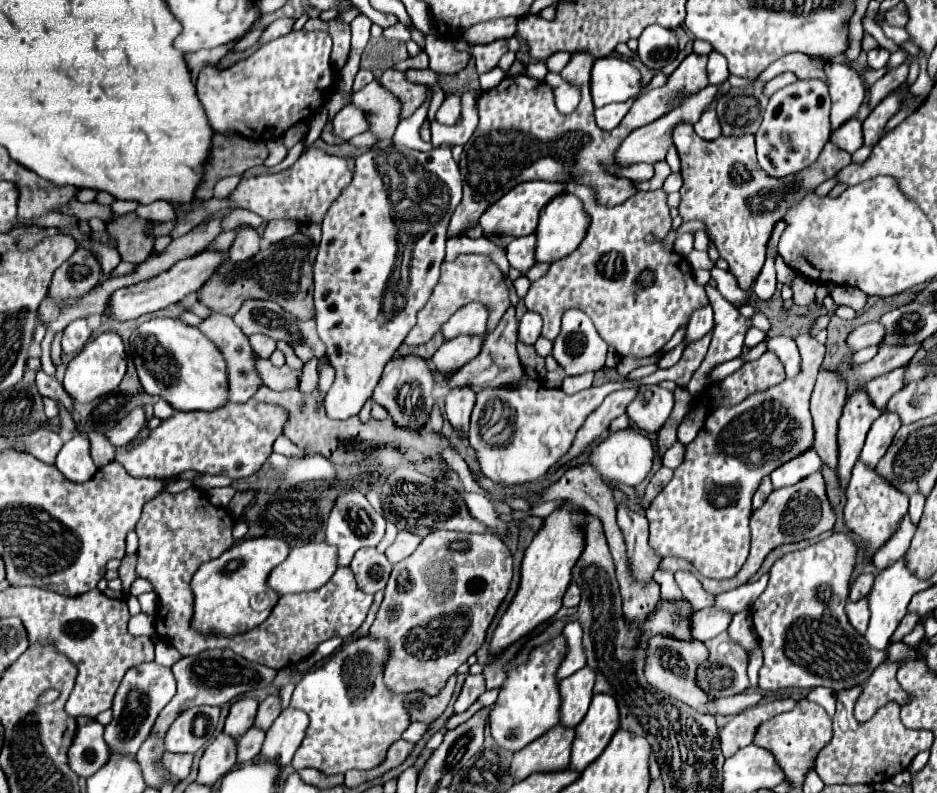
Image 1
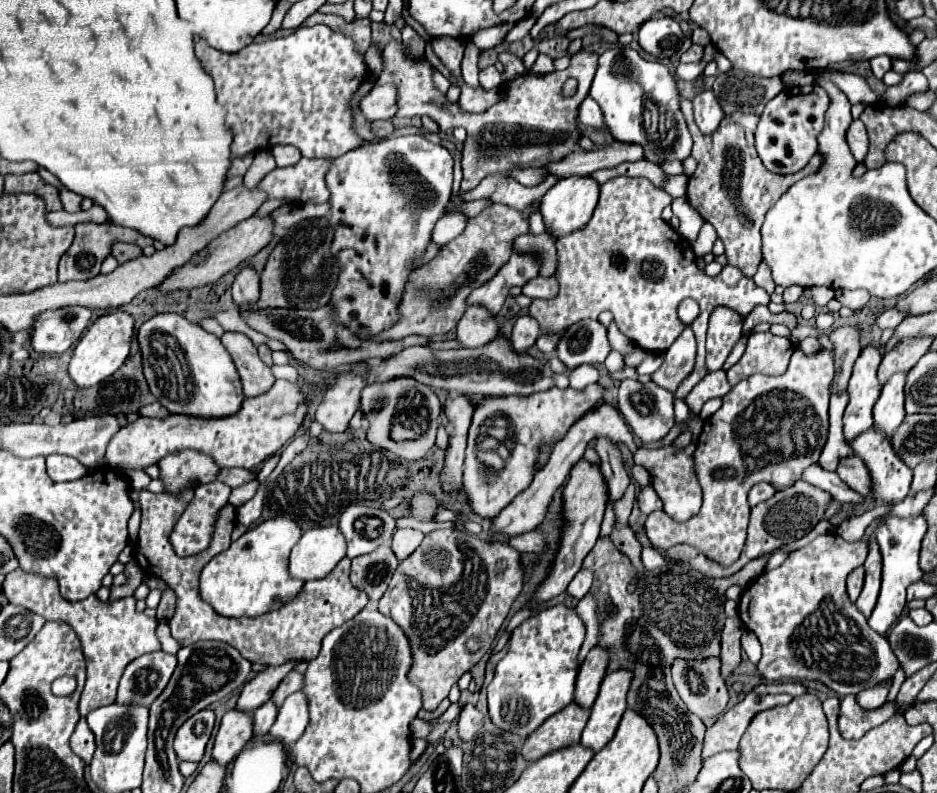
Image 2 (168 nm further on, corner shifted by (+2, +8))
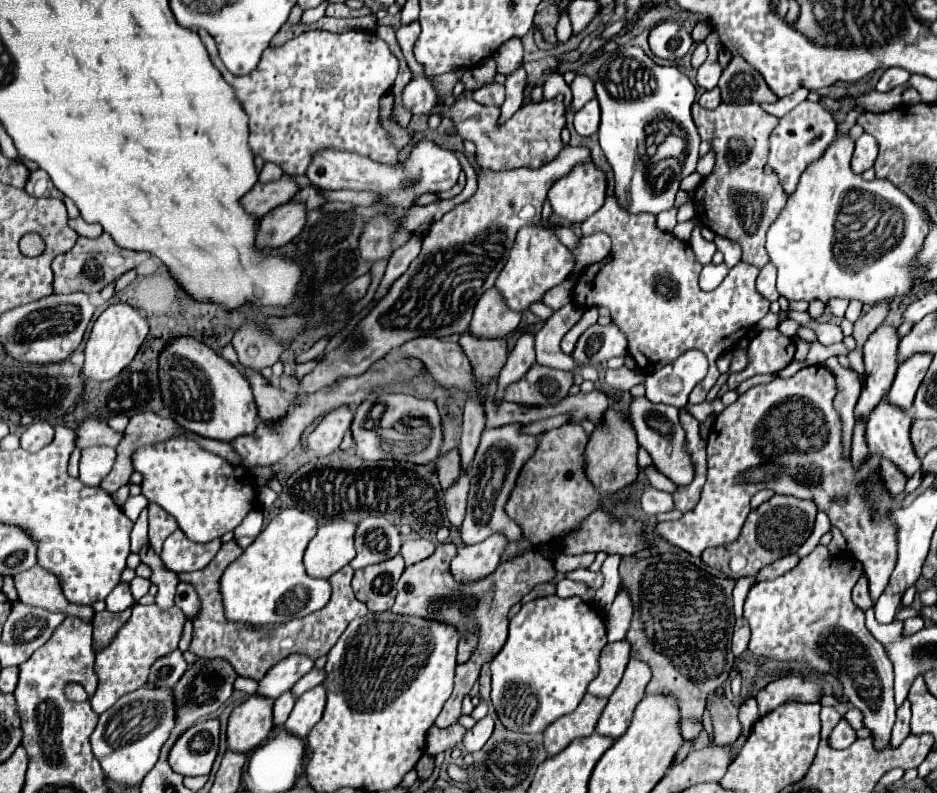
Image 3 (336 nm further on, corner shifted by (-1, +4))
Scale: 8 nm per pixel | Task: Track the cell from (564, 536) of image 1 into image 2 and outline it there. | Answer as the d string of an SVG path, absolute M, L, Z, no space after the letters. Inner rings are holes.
M580 458L574 464L574 468L570 470L570 478L568 478L568 482L564 486L564 518L566 518L566 526L564 526L564 532L562 532L562 542L560 542L558 556L556 556L556 562L552 566L550 576L542 582L538 592L532 596L532 602L546 602L546 600L550 600L550 598L554 598L554 596L558 596L558 594L562 594L566 590L568 582L582 568L582 560L594 548L594 544L596 544L596 540L600 536L600 524L602 524L602 518L604 518L606 502L608 502L608 482L602 476L600 466Z

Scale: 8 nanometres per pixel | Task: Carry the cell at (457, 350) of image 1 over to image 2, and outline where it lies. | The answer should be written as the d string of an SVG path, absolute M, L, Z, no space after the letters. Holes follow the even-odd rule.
M468 306L456 330L464 348L480 348L498 336L500 324L484 306Z

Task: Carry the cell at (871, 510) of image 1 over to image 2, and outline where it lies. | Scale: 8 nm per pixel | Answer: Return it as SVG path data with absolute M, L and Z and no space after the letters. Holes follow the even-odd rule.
M870 428L866 432L860 434L860 438L854 438L852 442L852 448L854 452L866 462L868 470L870 470L870 476L872 476L872 486L874 486L874 498L878 502L890 502L890 504L896 504L896 502L902 502L908 492L910 492L910 482L912 482L912 470L906 466L906 462L902 462L902 458L898 458L894 454L894 448L892 448L892 442L886 434L882 434L880 430L876 428Z

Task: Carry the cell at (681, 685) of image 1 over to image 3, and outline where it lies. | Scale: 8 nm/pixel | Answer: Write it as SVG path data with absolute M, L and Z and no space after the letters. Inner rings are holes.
M717 692L707 696L707 712L711 716L715 744L731 744L737 740L741 724L737 720L737 708L727 700L725 692L721 692L721 696Z

